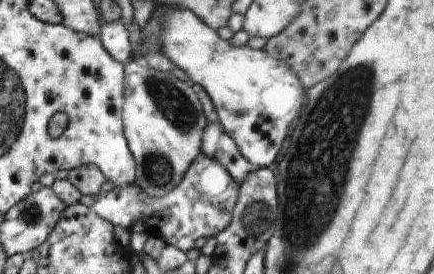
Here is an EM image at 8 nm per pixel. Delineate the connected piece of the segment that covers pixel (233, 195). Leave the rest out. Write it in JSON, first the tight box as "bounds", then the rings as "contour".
{"bounds":[92,152,240,252],"contour":[[[203,152],[188,168],[184,179],[163,199],[151,199],[147,191],[142,191],[136,184],[124,187],[113,187],[112,190],[101,195],[92,208],[101,216],[103,220],[109,220],[111,224],[120,225],[129,229],[134,221],[142,220],[149,229],[150,233],[161,236],[164,242],[169,246],[174,246],[179,250],[187,252],[194,248],[194,242],[197,238],[205,236],[205,238],[216,237],[221,231],[225,231],[232,222],[232,211],[235,210],[236,203],[239,202],[240,185],[233,180],[228,173],[228,169],[224,167],[218,160],[205,156]]]}

